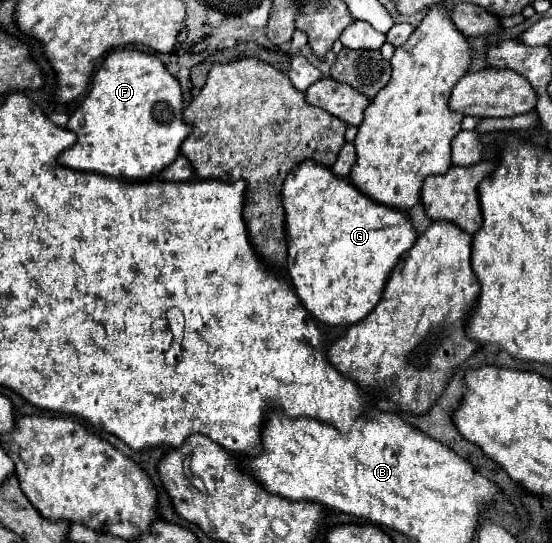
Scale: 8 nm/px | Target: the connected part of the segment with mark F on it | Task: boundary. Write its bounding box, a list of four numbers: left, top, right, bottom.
[59,49,191,179]

